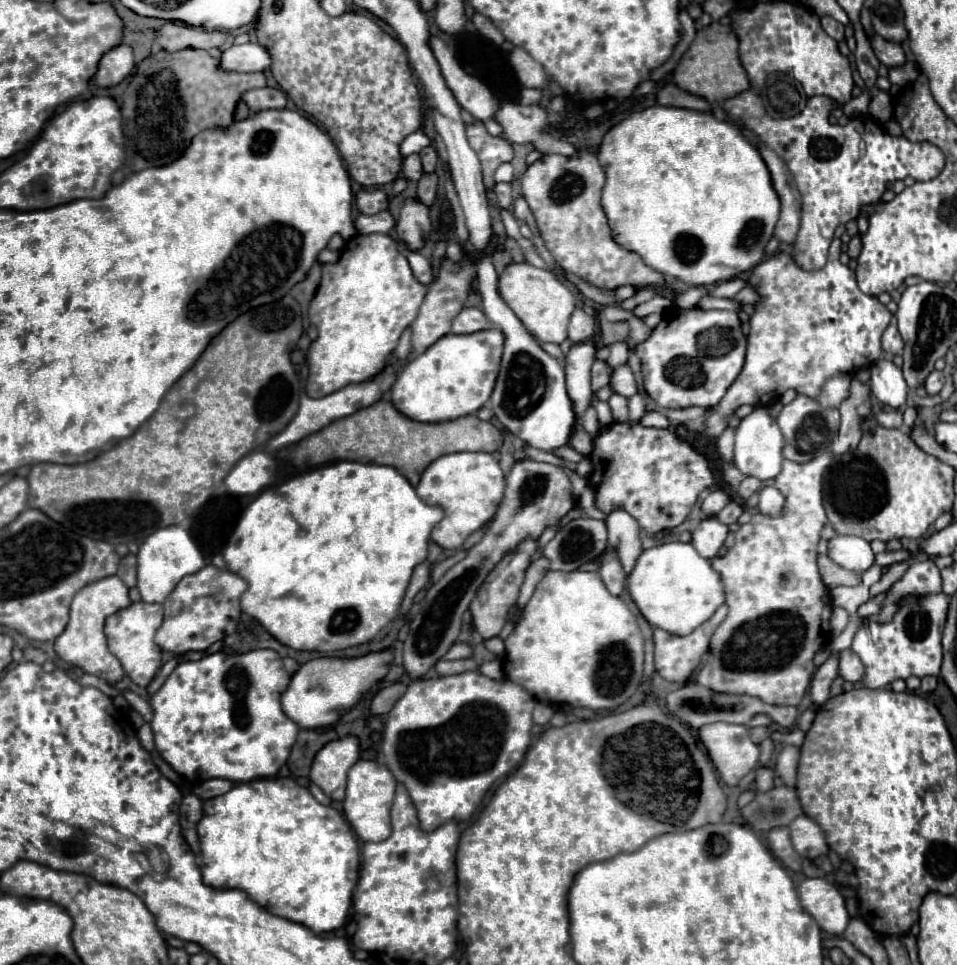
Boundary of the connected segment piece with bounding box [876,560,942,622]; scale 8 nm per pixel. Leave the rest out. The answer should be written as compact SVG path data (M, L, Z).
M924 560L924 562L914 562L906 574L892 584L892 588L888 590L888 598L882 606L882 610L876 614L878 622L890 622L894 612L898 610L898 600L906 594L932 594L932 592L940 592L940 568L932 562L932 560Z

